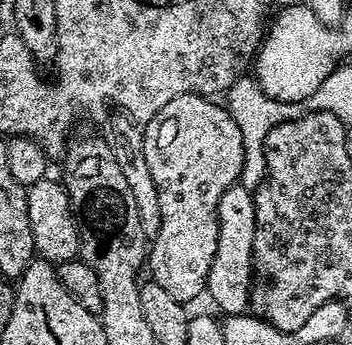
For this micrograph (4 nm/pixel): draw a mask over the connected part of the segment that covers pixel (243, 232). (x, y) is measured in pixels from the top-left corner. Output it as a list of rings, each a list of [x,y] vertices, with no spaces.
[[[230,187],[219,202],[219,240],[213,265],[209,265],[206,294],[223,310],[224,316],[241,315],[248,310],[253,286],[253,237],[255,236],[255,196],[245,187]]]

